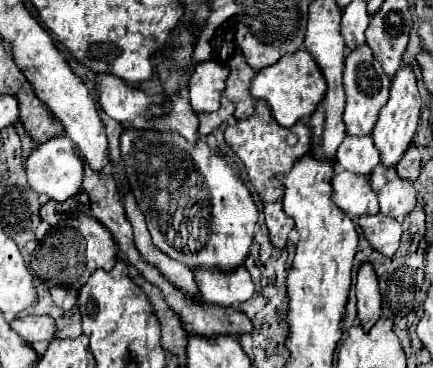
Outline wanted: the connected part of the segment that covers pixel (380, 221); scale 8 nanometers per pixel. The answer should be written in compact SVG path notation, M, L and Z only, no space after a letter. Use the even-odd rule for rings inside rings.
M363 214L359 218L359 226L363 228L365 238L377 252L385 256L393 256L397 252L401 224L395 218L385 218L383 214Z

